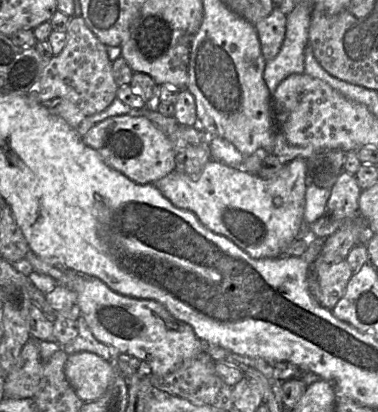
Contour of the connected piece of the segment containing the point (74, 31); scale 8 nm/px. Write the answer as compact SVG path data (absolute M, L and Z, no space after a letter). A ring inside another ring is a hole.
M82 16L70 17L66 29L66 44L57 56L45 63L40 78L27 96L41 104L62 97L71 101L85 115L105 110L116 98L118 85L112 73L112 61L107 47L87 26Z

